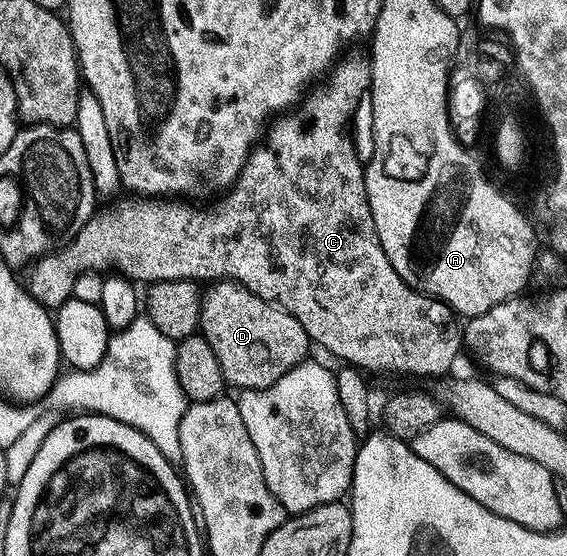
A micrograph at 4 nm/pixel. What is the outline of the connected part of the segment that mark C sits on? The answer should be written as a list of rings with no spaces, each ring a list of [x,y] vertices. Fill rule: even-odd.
[[[358,53],[352,54],[351,57],[345,57],[343,56],[329,70],[328,76],[321,82],[323,85],[319,89],[311,88],[297,107],[273,118],[264,143],[255,148],[246,161],[246,166],[240,171],[237,181],[230,186],[225,195],[219,196],[213,202],[215,205],[211,209],[197,209],[194,206],[197,204],[187,203],[182,199],[139,199],[137,196],[130,195],[127,196],[127,201],[115,200],[110,203],[115,203],[115,205],[108,206],[104,211],[95,212],[94,216],[88,219],[88,223],[84,223],[84,227],[80,227],[78,234],[63,249],[56,249],[53,253],[40,257],[33,265],[29,266],[30,278],[24,281],[24,285],[30,297],[46,309],[57,311],[75,296],[74,288],[77,287],[82,273],[100,273],[99,275],[102,275],[107,271],[117,271],[133,283],[140,283],[140,281],[146,281],[145,283],[155,281],[197,281],[199,283],[234,281],[237,285],[243,285],[248,291],[260,295],[260,299],[273,301],[284,311],[288,311],[288,315],[292,315],[300,323],[300,327],[304,327],[304,331],[317,348],[319,345],[320,348],[327,349],[332,356],[339,357],[342,360],[340,362],[347,366],[353,366],[370,375],[371,373],[403,373],[406,377],[444,376],[453,367],[458,352],[463,352],[464,349],[464,342],[460,336],[460,321],[449,305],[445,305],[436,297],[429,297],[426,293],[417,293],[408,283],[404,283],[404,279],[400,279],[400,275],[396,275],[396,267],[392,267],[392,263],[388,263],[388,255],[384,255],[384,247],[380,247],[380,239],[376,235],[376,223],[372,223],[372,211],[368,207],[364,161],[363,158],[358,158],[358,153],[354,150],[354,141],[350,138],[350,120],[353,119],[358,104],[361,101],[363,104],[364,98],[370,91],[370,59],[369,56],[362,54],[361,57]]]

